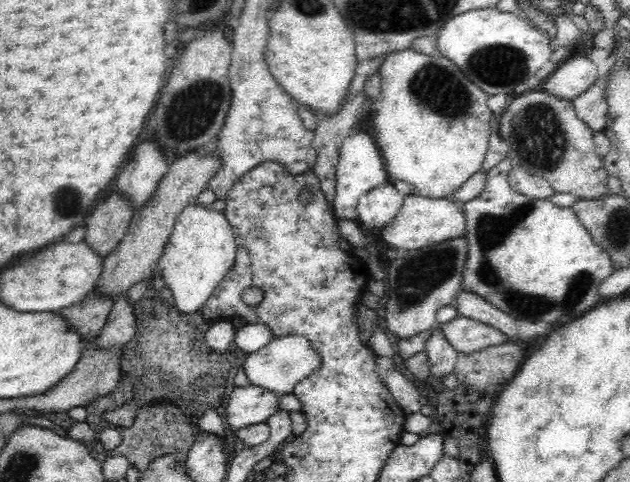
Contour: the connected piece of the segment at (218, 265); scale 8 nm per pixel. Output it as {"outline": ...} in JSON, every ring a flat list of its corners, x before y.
{"outline":[[196,204,188,206,176,220,157,264,158,276,162,277,164,286,172,292,175,309,180,314,192,314,201,310,212,296,214,289,234,267,236,254,234,232,224,214,211,210,209,207,196,206]]}

